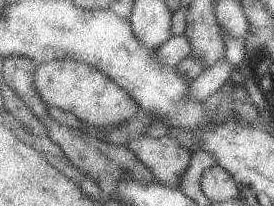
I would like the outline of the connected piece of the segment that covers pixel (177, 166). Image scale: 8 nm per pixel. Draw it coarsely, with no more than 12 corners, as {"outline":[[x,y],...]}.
{"outline":[[166,134],[141,138],[134,155],[154,179],[180,189],[192,153]]}

